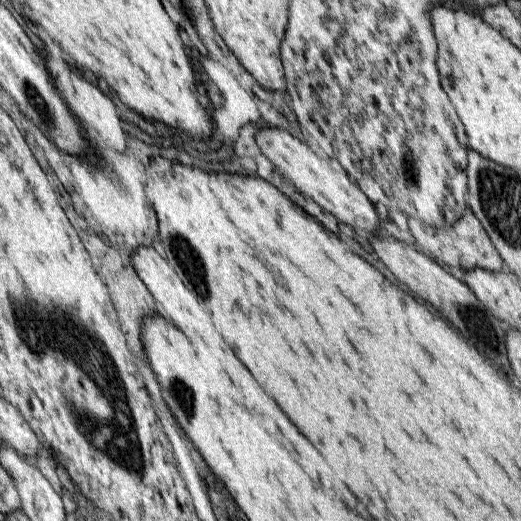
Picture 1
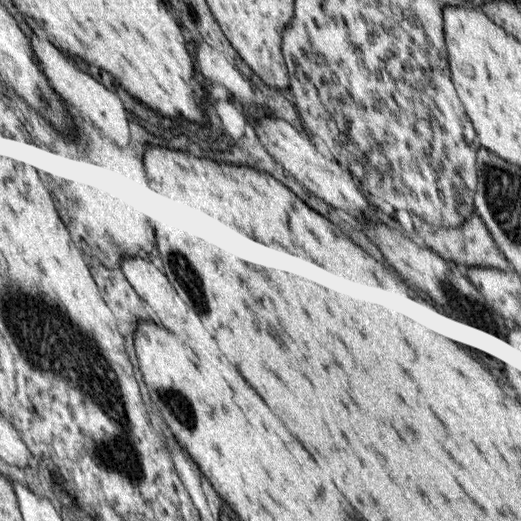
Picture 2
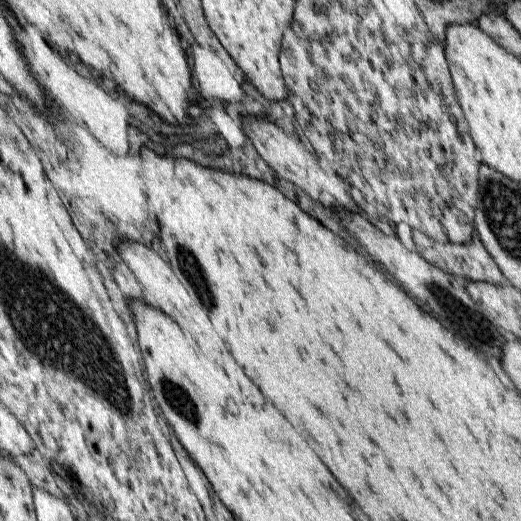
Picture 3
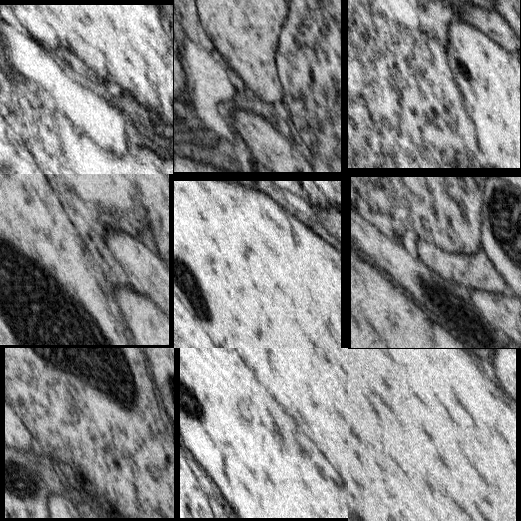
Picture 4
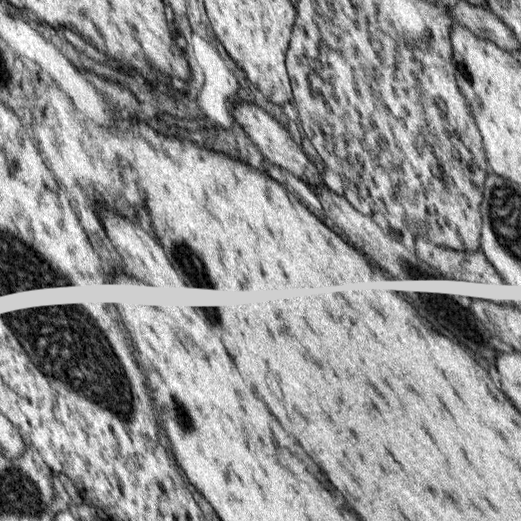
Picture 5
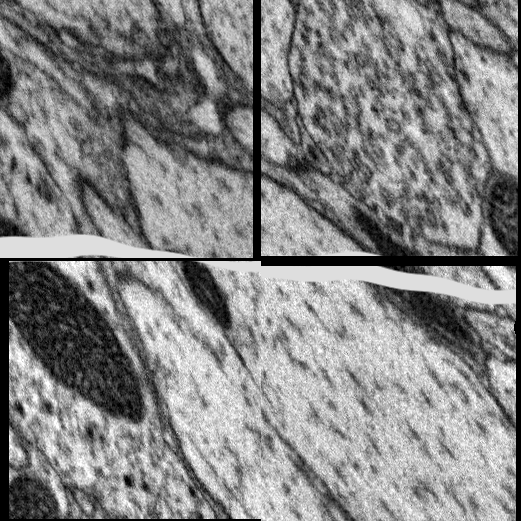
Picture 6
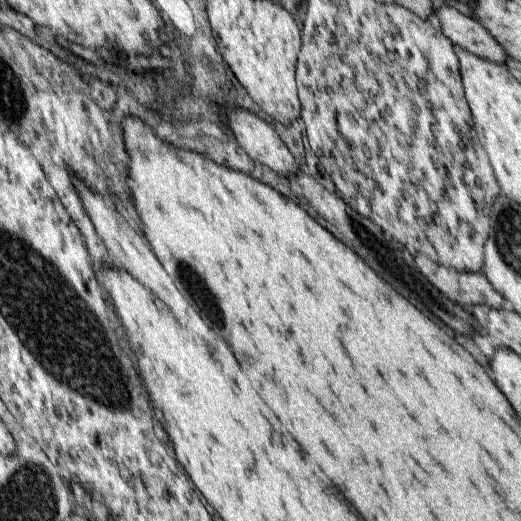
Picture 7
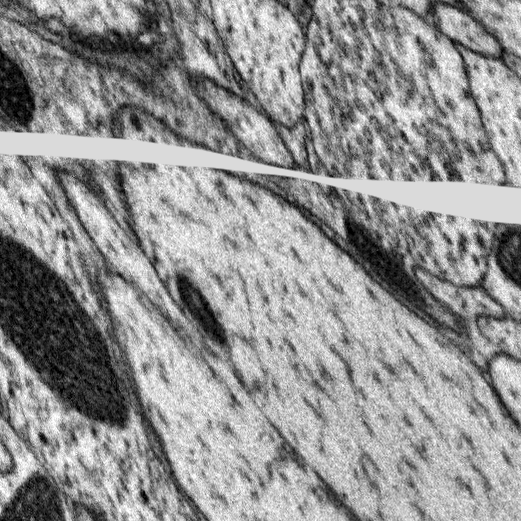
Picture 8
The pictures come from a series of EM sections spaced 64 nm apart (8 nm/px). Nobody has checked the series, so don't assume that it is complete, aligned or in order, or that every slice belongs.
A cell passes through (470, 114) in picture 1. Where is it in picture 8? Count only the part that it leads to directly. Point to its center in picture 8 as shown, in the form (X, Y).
(516, 127)

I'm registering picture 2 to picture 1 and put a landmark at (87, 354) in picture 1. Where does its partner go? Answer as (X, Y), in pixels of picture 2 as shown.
(83, 364)

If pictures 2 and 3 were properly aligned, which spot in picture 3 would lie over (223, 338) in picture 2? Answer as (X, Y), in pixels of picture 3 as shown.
(226, 329)

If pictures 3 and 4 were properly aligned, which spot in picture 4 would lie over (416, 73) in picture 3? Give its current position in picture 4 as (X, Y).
(414, 66)

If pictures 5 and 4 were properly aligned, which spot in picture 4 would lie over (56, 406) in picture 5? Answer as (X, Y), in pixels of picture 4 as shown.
(59, 398)

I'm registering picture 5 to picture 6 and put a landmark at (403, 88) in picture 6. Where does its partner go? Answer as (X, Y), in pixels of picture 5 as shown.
(405, 94)

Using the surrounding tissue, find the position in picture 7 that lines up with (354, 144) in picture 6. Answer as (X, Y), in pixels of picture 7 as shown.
(357, 159)

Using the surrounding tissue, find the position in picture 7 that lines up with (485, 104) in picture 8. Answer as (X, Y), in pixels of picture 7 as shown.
(484, 115)

